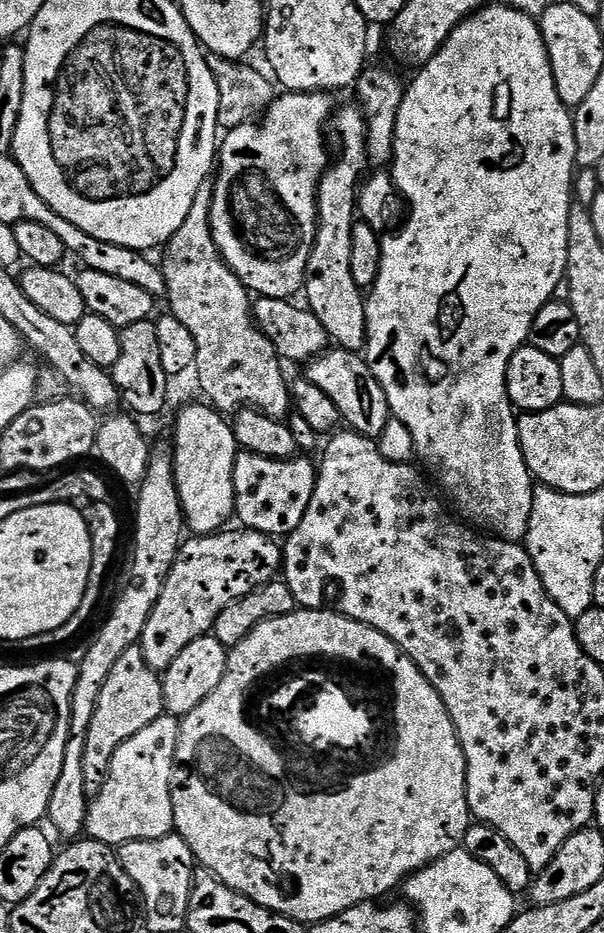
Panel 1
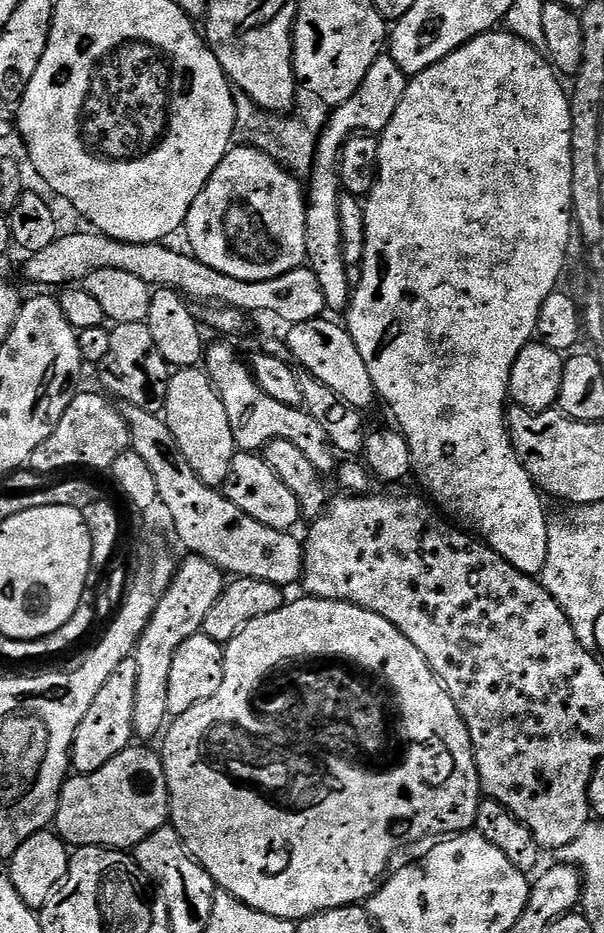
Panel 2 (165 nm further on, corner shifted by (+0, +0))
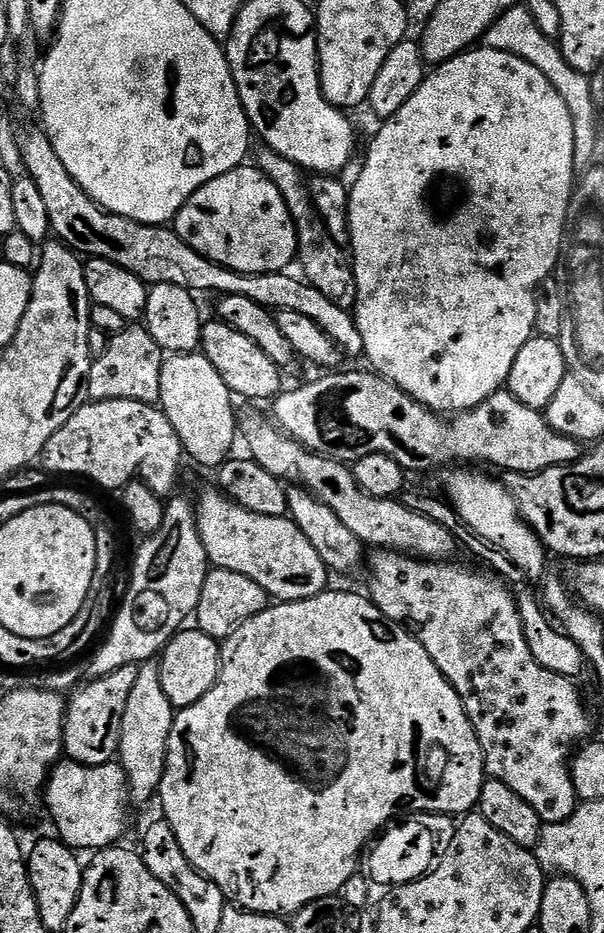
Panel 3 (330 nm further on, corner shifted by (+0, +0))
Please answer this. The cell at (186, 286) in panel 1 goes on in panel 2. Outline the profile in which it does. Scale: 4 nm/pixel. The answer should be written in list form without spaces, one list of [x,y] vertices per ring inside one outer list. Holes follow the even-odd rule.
[[[228,344],[207,345],[202,361],[216,392],[222,398],[222,406],[226,406],[226,418],[230,422],[230,434],[234,434],[234,442],[241,452],[259,453],[271,440],[289,440],[314,462],[321,474],[335,473],[338,467],[338,456],[328,440],[326,430],[314,422],[314,418],[303,407],[291,408],[276,399],[270,398],[266,390],[258,384],[251,367],[240,361],[240,356]]]

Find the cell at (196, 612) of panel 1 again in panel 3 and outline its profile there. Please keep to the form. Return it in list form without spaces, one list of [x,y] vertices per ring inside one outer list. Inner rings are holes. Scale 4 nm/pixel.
[[[145,662],[139,665],[140,673],[134,681],[129,700],[126,701],[126,715],[122,717],[122,738],[118,763],[128,775],[128,791],[131,799],[144,804],[160,791],[164,777],[168,739],[172,724],[176,720],[177,709],[173,708],[170,698],[162,690],[160,665],[156,662]]]

